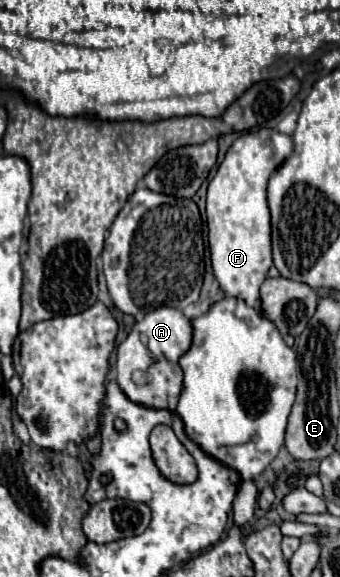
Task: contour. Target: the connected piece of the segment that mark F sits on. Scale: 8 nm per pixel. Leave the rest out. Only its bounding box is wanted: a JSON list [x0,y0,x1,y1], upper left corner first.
[206,129,294,309]

